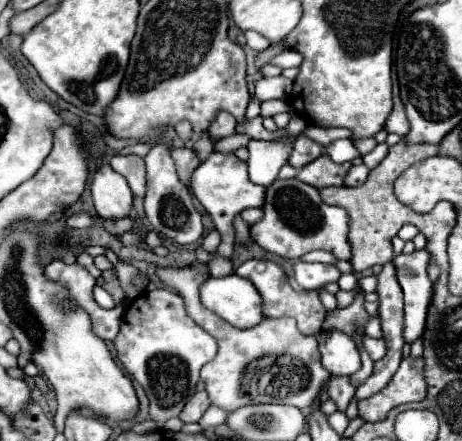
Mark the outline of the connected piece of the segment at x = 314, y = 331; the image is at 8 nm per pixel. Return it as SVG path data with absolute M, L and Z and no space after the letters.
M250 259L236 269L236 275L252 279L252 283L256 285L256 289L260 291L260 295L264 299L264 315L266 317L294 317L304 335L318 335L320 333L322 323L324 323L324 315L326 315L324 305L320 303L320 299L314 291L310 291L310 293L294 291L286 283L286 273L278 263L264 261L264 259Z

